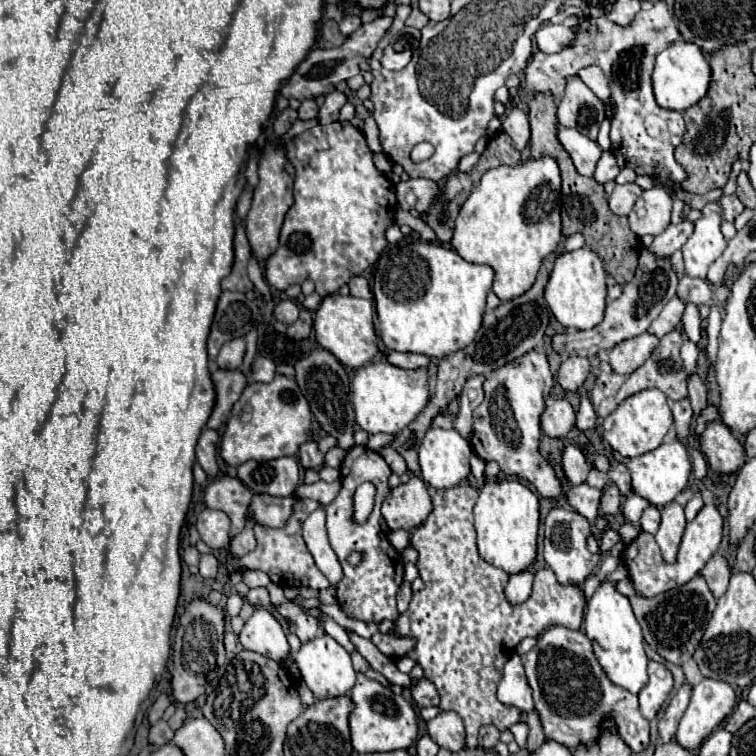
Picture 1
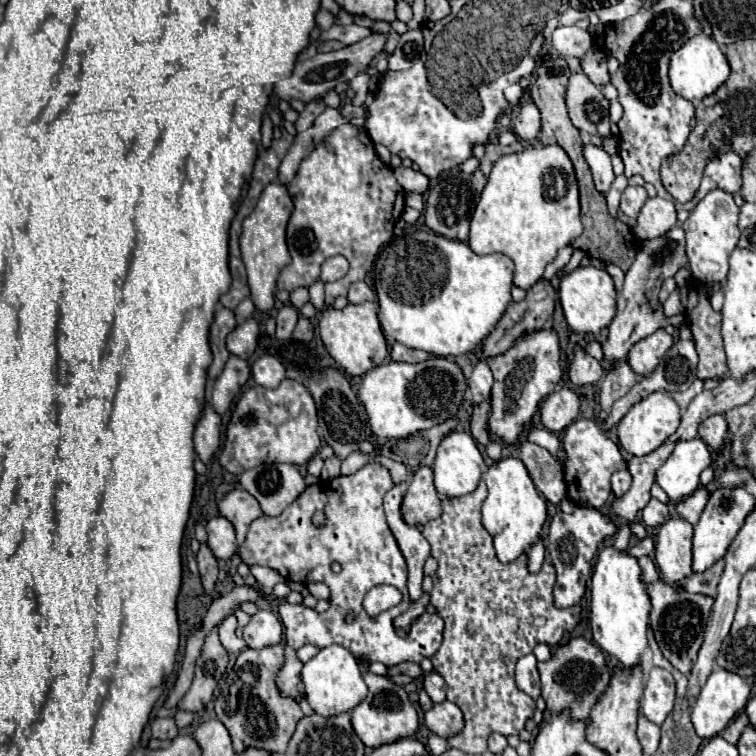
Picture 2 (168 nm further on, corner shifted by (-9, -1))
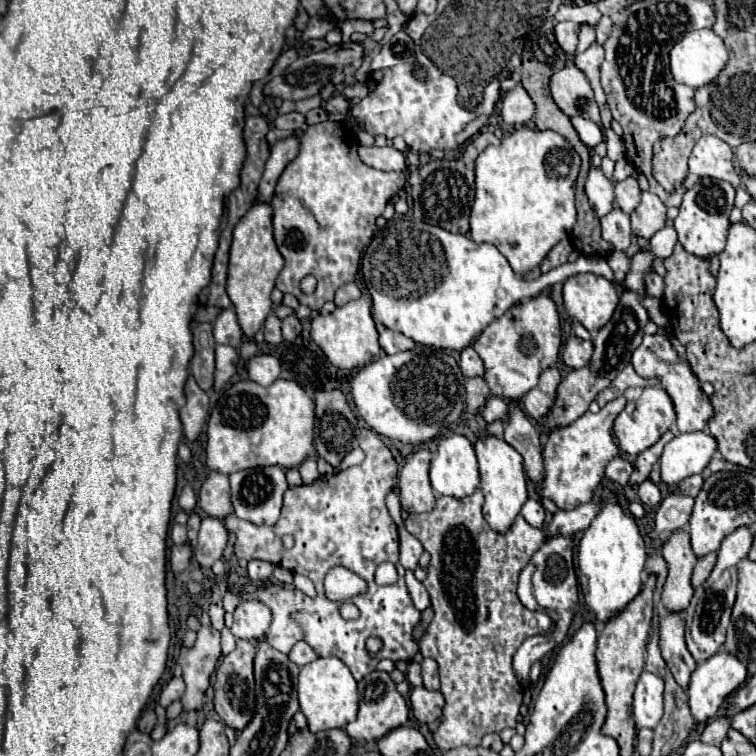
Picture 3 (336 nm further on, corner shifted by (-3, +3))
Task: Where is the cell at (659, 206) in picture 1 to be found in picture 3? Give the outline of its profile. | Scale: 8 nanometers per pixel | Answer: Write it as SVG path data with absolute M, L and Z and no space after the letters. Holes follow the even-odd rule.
M642 192L642 202L630 214L630 222L636 236L650 240L666 224L666 206L656 194Z

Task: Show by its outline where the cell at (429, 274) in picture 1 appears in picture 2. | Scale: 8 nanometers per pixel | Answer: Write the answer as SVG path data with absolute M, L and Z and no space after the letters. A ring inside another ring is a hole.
M416 232L412 236L394 238L380 252L374 264L374 286L380 300L378 320L390 340L408 348L420 348L432 356L460 356L472 352L496 328L510 300L514 264L504 254L478 256L468 244L448 240L434 232Z

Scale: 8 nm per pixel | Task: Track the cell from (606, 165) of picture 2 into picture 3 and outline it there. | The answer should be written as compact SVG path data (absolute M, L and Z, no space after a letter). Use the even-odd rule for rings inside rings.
M590 168L588 180L586 180L586 196L588 202L596 214L596 218L604 218L614 208L614 186L612 182L602 174L600 168Z

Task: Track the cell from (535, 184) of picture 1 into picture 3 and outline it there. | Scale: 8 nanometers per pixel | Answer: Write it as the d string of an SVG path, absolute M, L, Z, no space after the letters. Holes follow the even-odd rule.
M530 126L516 128L504 136L498 146L488 146L476 158L476 198L470 214L470 238L474 242L494 244L510 262L516 274L524 274L540 266L552 246L568 238L568 230L576 224L574 188L580 170L580 156L564 136L552 130L536 130Z

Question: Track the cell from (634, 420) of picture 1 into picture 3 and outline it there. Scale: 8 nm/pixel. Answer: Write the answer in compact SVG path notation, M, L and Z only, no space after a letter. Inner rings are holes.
M648 386L642 390L640 398L636 402L628 402L626 408L620 412L620 416L614 422L614 434L618 438L618 446L622 452L630 456L638 456L652 444L660 440L660 436L676 422L676 412L672 398L660 388L660 386Z

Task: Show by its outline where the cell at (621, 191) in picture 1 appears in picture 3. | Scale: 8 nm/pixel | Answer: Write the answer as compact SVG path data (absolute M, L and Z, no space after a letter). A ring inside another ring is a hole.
M628 176L626 180L622 182L616 182L614 184L614 196L616 196L616 206L630 214L634 212L634 208L640 204L640 188L638 188L638 182L634 176Z

